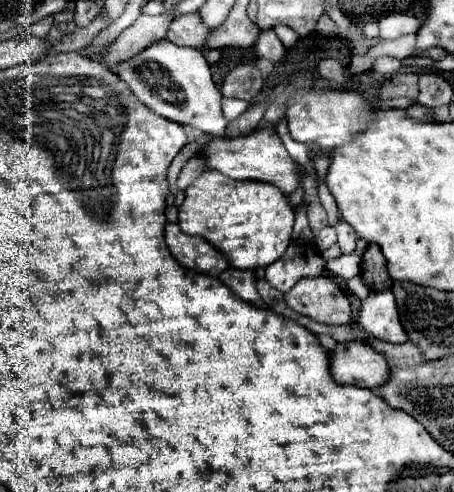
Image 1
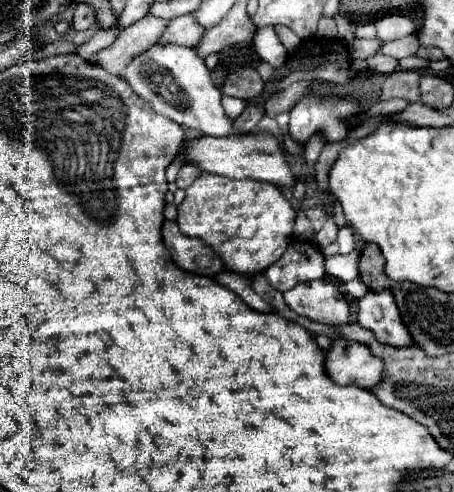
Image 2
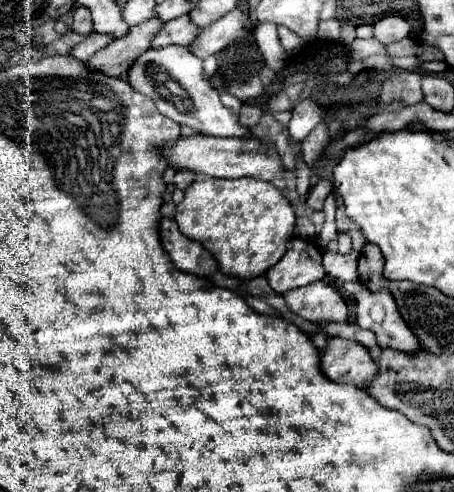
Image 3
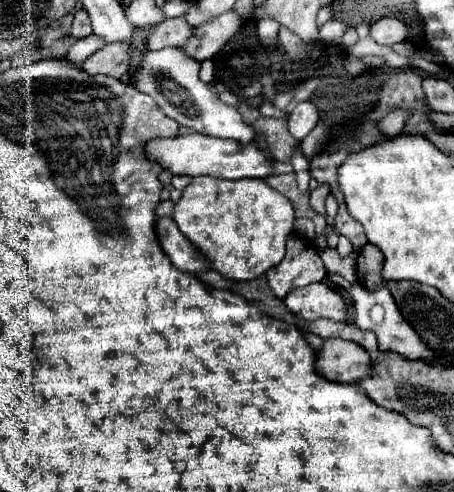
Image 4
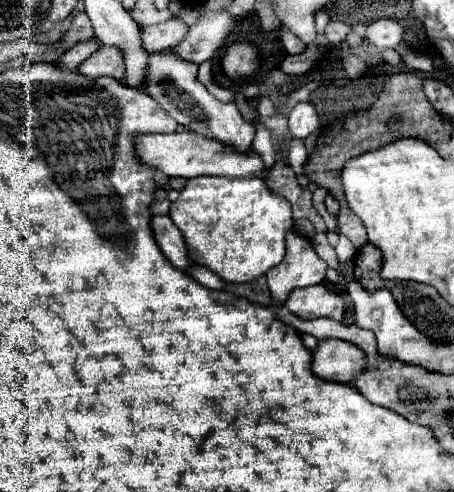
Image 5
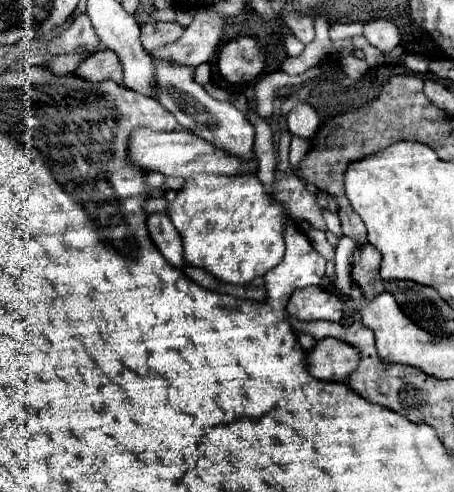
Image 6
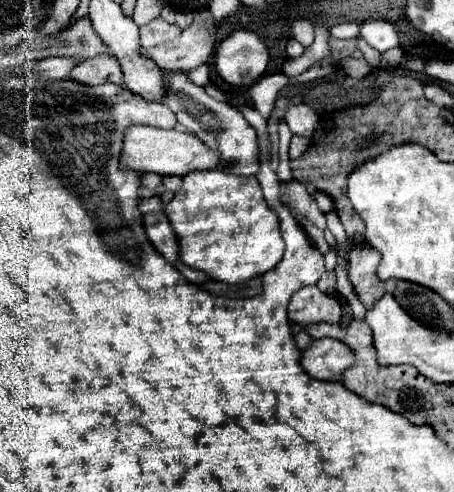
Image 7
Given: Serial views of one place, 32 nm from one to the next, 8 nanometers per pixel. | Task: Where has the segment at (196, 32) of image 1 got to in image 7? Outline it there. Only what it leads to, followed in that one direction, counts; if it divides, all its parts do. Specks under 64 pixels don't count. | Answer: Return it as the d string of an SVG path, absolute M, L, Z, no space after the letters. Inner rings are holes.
M156 18L150 24L146 24L146 26L140 28L140 44L144 48L152 48L152 46L158 46L162 42L170 42L170 40L178 38L180 34L182 34L180 26L168 24L168 22Z

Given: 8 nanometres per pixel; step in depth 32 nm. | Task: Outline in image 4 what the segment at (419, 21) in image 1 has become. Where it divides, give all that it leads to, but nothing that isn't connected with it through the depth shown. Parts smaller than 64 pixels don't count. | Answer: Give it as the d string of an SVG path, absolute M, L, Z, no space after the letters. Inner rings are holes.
M382 18L370 26L370 36L384 46L402 42L408 34L408 26L398 18Z

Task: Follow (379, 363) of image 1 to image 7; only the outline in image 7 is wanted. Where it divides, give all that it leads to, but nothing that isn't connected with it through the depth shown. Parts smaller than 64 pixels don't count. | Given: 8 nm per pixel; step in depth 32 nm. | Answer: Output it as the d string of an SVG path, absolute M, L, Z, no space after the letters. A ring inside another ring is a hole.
M334 338L314 340L302 352L302 366L316 380L342 380L344 372L354 366L354 360L354 352Z

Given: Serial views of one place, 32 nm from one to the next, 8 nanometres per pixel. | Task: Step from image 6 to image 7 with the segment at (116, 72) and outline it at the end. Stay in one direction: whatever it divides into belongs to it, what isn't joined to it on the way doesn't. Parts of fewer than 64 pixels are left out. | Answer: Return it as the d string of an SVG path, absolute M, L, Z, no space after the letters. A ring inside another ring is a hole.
M100 54L90 60L82 60L68 78L80 80L82 84L104 84L104 82L123 83L120 62L112 54Z

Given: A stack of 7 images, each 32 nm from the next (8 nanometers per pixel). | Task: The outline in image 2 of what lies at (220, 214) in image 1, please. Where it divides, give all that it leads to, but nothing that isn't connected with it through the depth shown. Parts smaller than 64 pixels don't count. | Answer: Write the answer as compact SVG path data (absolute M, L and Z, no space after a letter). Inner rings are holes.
M202 172L188 188L186 198L178 206L178 226L180 232L186 236L202 238L212 250L224 260L226 268L232 272L244 272L254 274L260 270L266 270L270 264L280 260L280 256L286 252L294 228L296 212L292 204L286 200L282 190L270 182L258 182L258 180L232 180L226 176Z

